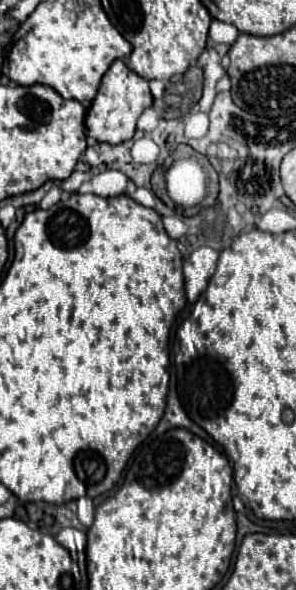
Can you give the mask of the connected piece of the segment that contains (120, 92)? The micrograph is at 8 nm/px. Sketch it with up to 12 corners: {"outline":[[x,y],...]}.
{"outline":[[115,60],[89,108],[89,136],[121,144],[153,98]]}

